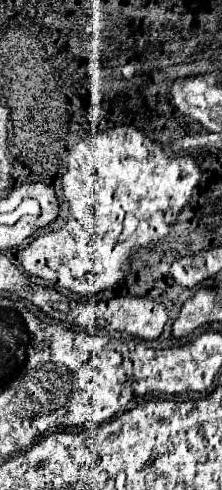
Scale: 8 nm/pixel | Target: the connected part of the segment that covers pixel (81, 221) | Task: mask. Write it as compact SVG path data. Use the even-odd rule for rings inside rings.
M116 126L112 130L88 138L88 144L78 144L72 150L72 154L68 156L68 170L62 176L64 196L70 204L70 220L60 230L34 238L22 252L22 268L28 274L42 278L56 288L66 288L80 296L94 296L106 288L116 286L124 274L124 264L128 256L134 252L134 248L146 246L148 242L164 238L170 232L176 214L190 200L190 194L199 185L201 178L202 172L198 170L194 158L170 158L168 154L164 154L158 142L144 136L144 132L140 132L134 126ZM168 208L172 208L174 212L170 216L172 220L166 220ZM128 212L136 212L140 222L136 232L124 238L122 218Z

